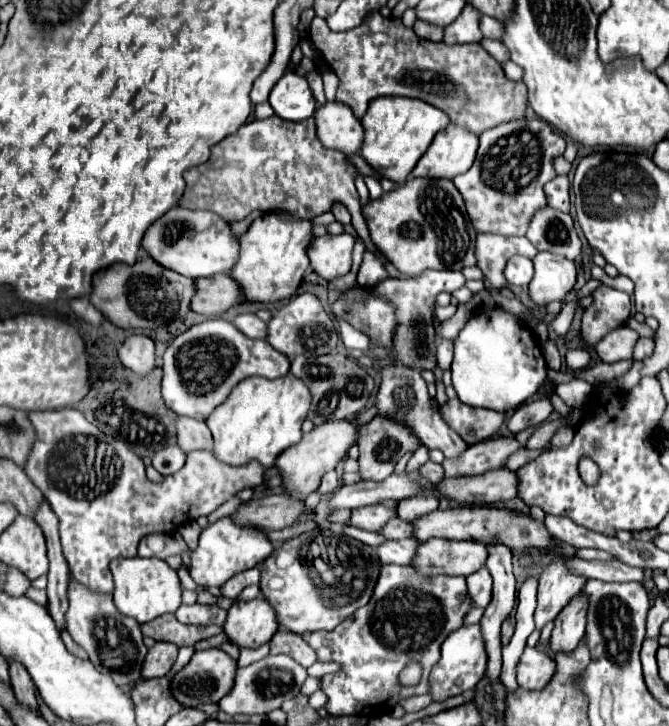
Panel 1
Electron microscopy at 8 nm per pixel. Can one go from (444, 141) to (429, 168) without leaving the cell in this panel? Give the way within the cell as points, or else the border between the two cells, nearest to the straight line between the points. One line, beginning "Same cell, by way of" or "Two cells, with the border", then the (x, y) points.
Same cell, by way of (442, 163)

